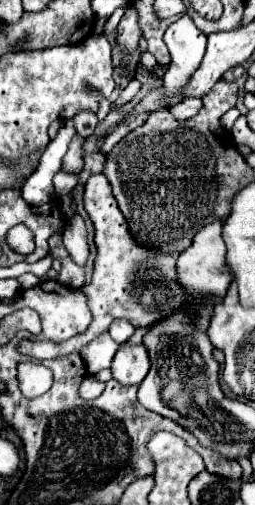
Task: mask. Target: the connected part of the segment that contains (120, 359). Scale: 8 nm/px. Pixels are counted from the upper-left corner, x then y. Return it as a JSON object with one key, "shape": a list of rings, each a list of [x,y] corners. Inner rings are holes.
{"shape":[[[122,343],[114,361],[112,375],[120,385],[140,385],[150,369],[148,349],[144,345]]]}

